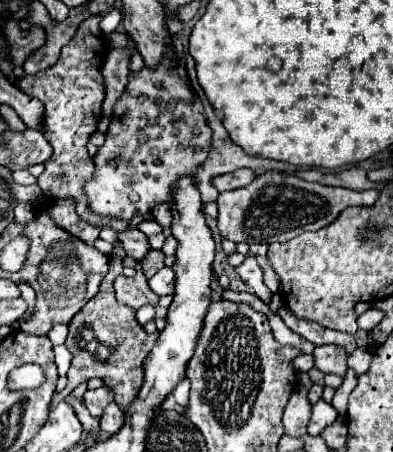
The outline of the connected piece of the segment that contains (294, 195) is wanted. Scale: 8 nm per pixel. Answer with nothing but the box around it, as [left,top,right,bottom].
[218,171,376,245]

